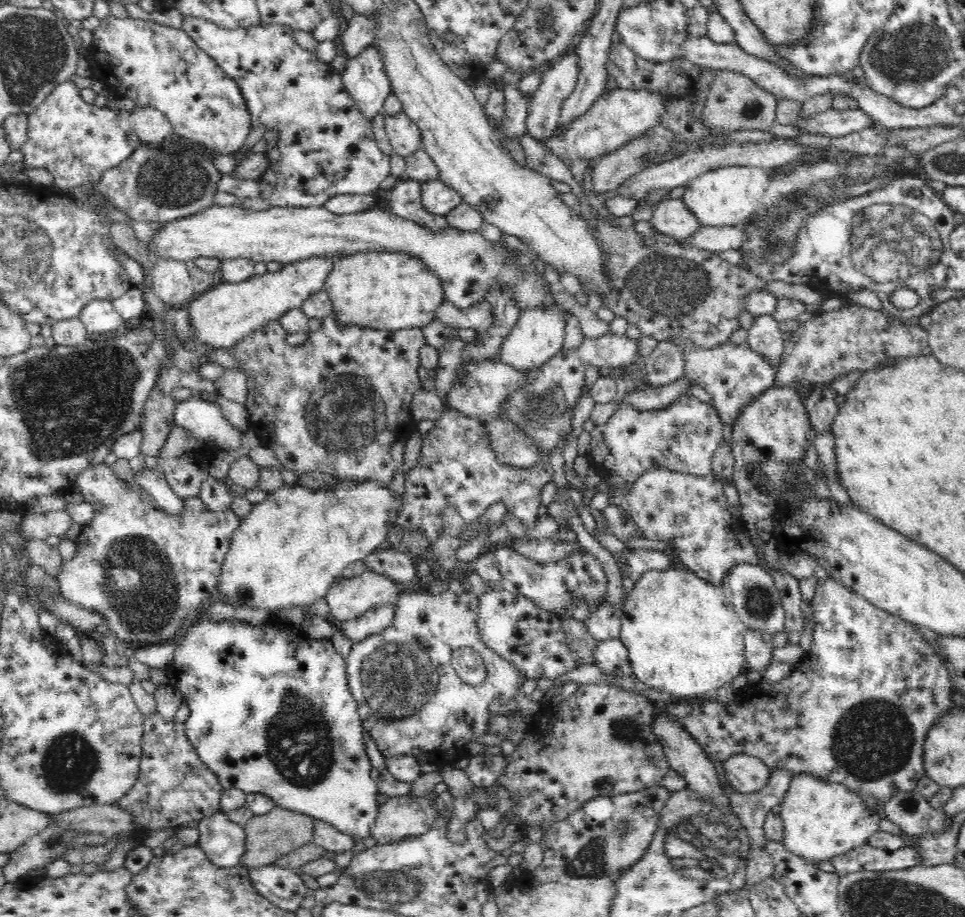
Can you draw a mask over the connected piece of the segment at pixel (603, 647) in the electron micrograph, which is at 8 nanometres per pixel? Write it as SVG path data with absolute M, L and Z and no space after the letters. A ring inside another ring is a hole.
M620 638L597 642L593 652L593 664L598 666L604 674L612 674L620 678L632 674L626 647Z

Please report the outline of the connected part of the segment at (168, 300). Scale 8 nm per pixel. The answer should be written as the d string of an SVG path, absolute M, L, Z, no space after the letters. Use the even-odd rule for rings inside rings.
M160 257L154 263L150 271L154 294L168 308L184 307L197 296L193 290L188 262Z

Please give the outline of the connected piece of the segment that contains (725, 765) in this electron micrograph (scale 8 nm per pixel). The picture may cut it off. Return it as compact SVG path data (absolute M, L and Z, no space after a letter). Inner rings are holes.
M732 755L719 763L721 777L743 795L758 792L767 782L770 769L755 756Z

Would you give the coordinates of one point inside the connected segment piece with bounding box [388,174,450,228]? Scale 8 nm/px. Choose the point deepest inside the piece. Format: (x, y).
(405, 201)

